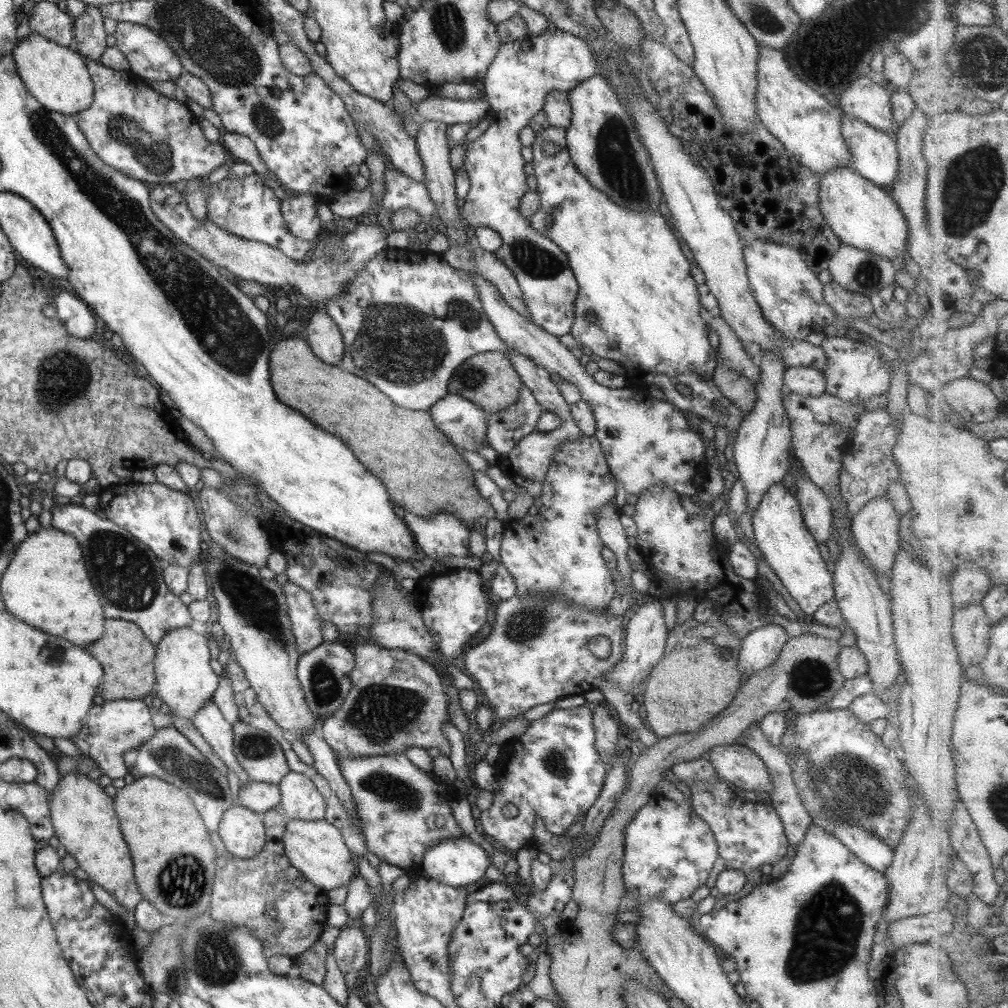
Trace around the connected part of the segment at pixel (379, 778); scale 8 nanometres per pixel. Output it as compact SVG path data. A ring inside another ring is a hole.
M394 752L391 754L386 754L382 756L340 756L338 757L338 763L340 763L340 772L348 785L350 785L350 790L354 801L356 801L356 811L358 811L358 817L362 821L362 832L366 840L366 845L368 851L372 854L376 854L382 862L390 864L392 866L397 866L400 869L408 870L414 864L423 864L422 858L424 858L424 852L434 846L434 842L438 844L440 840L446 840L446 838L460 838L460 836L466 837L466 833L462 830L458 822L454 819L452 815L452 808L448 804L449 799L454 795L455 797L463 796L463 787L458 784L451 784L450 782L446 783L443 780L433 777L431 774L427 774L424 771L421 771L417 766L414 766L414 763L404 755L404 753Z

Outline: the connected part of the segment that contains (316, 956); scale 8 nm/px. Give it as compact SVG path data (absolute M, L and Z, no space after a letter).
M319 939L311 948L294 958L295 966L304 980L322 985L326 976L326 950L327 945Z

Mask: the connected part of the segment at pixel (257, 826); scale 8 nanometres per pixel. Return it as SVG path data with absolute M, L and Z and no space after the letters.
M233 804L223 814L217 833L228 852L245 860L260 854L266 844L262 816L240 804Z

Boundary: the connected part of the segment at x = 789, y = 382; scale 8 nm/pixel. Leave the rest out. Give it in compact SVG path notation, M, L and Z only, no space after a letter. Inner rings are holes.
M794 366L784 373L784 390L803 398L821 396L826 393L826 379L820 370L810 366Z

